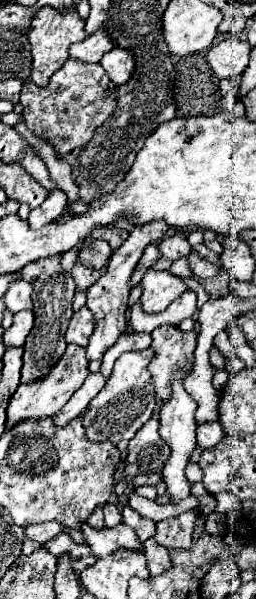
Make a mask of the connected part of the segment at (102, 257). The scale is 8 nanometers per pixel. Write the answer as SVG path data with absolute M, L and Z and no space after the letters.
M93 239L93 243L89 243L89 255L93 255L91 267L107 267L113 255L113 247L101 239Z

